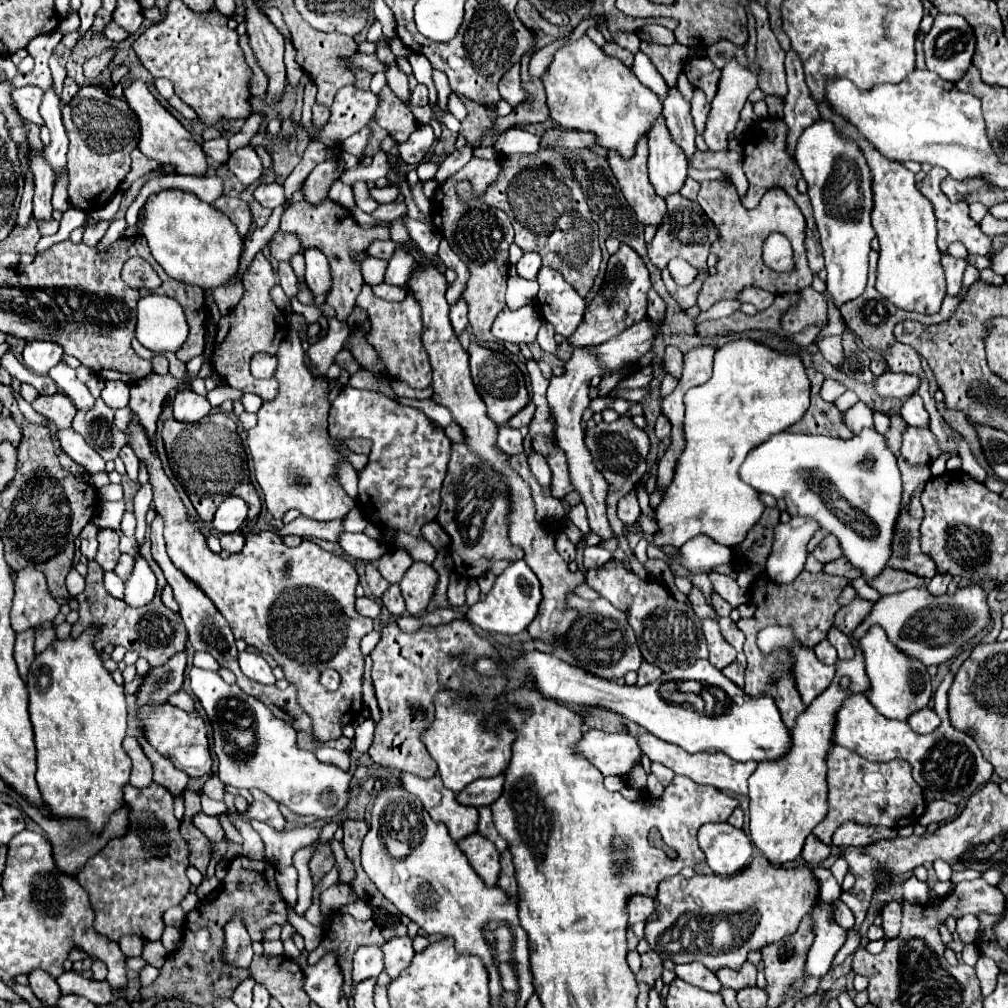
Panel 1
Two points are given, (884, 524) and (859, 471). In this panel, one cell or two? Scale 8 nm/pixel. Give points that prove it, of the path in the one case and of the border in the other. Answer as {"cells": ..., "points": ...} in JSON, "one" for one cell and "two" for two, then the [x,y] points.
{"cells":"one","points":[[877,497]]}

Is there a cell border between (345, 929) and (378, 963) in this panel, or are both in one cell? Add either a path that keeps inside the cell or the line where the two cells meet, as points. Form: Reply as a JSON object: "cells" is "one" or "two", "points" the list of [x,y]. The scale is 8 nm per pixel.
{"cells":"two","points":[[353,986],[351,969],[354,954],[361,947],[382,947]]}

